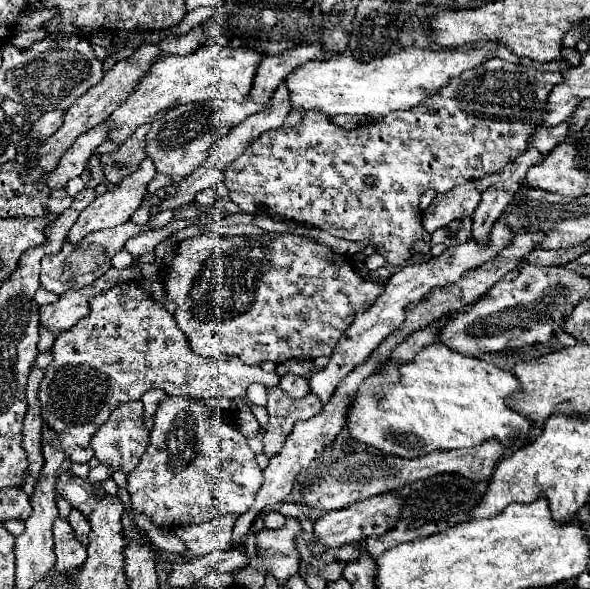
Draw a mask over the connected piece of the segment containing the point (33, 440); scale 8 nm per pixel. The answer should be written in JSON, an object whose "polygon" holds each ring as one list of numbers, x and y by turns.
{"polygon":[[32,370,28,378,28,388,26,388,28,412,22,428,22,448,28,454,28,472,34,480,42,470,42,416,40,416,40,402,38,402,38,388,42,376,44,376,42,370]]}

